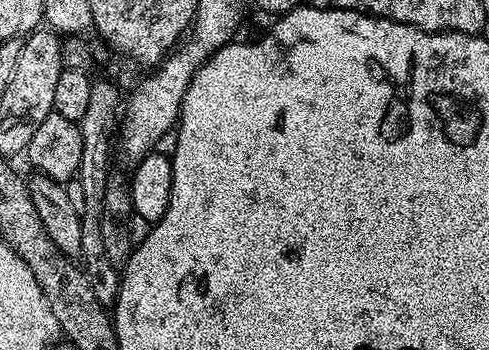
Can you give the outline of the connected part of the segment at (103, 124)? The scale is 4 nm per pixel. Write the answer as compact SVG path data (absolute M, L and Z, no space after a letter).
M92 81L89 92L89 105L85 108L85 116L79 123L82 132L82 156L77 181L81 183L85 195L85 208L80 211L81 226L81 266L90 280L90 287L97 300L106 307L112 307L119 294L120 273L109 260L105 251L104 236L101 233L101 222L104 219L104 196L109 185L109 150L113 128L121 118L121 94L111 82Z

